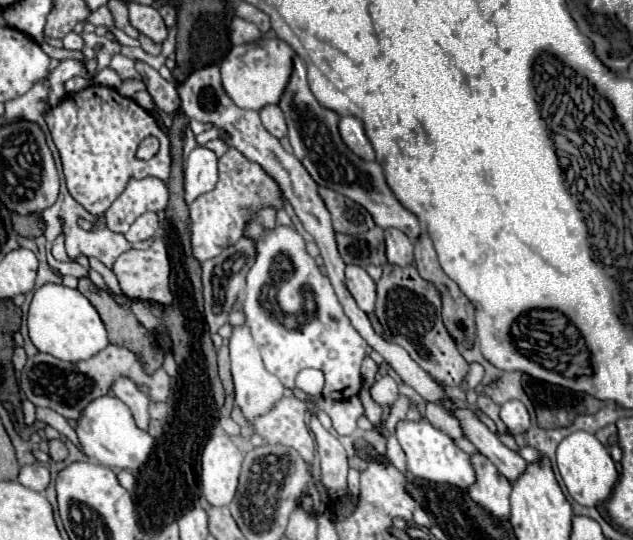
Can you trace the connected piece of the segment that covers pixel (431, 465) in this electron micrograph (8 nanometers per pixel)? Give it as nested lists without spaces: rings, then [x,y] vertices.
[[[423,416],[417,422],[413,420],[399,420],[395,426],[395,438],[399,440],[405,456],[407,456],[407,468],[409,472],[413,472],[419,478],[431,480],[431,482],[441,482],[441,484],[449,484],[449,486],[457,486],[467,490],[469,486],[473,486],[477,482],[475,476],[475,468],[471,462],[471,456],[467,452],[463,452],[451,436],[447,436],[445,432],[437,430],[431,426],[431,422]]]

